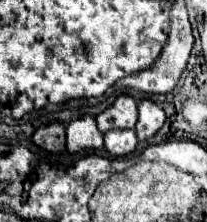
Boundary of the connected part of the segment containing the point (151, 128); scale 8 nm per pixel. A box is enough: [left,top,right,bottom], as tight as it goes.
[137,100,165,140]

